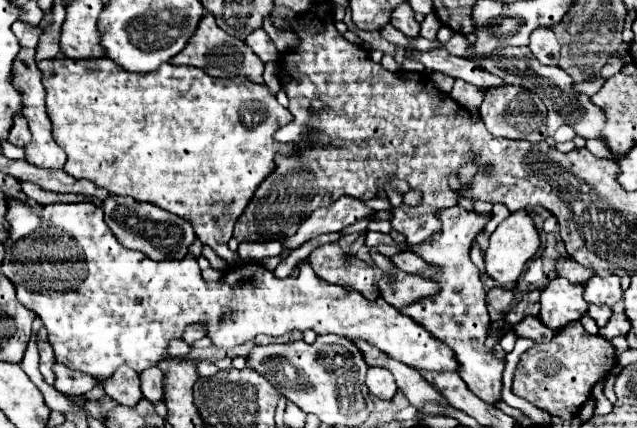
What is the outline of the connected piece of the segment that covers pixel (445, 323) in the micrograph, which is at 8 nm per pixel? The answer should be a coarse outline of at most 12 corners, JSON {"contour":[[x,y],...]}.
{"contour":[[442,209],[414,251],[440,293],[402,311],[456,353],[484,403],[504,363],[484,347],[490,317],[470,243],[490,215]]}

